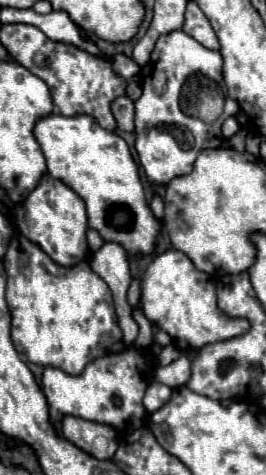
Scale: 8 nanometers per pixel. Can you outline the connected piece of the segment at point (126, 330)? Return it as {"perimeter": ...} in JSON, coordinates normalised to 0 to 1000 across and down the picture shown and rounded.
{"perimeter":[[[395,509],[342,547],[342,564],[402,594],[425,615],[432,653],[447,665],[447,686],[462,695],[470,724],[500,724],[515,712],[515,682],[492,669],[492,648],[477,640],[477,606],[492,598],[492,568],[485,568],[485,535],[440,509]]]}

